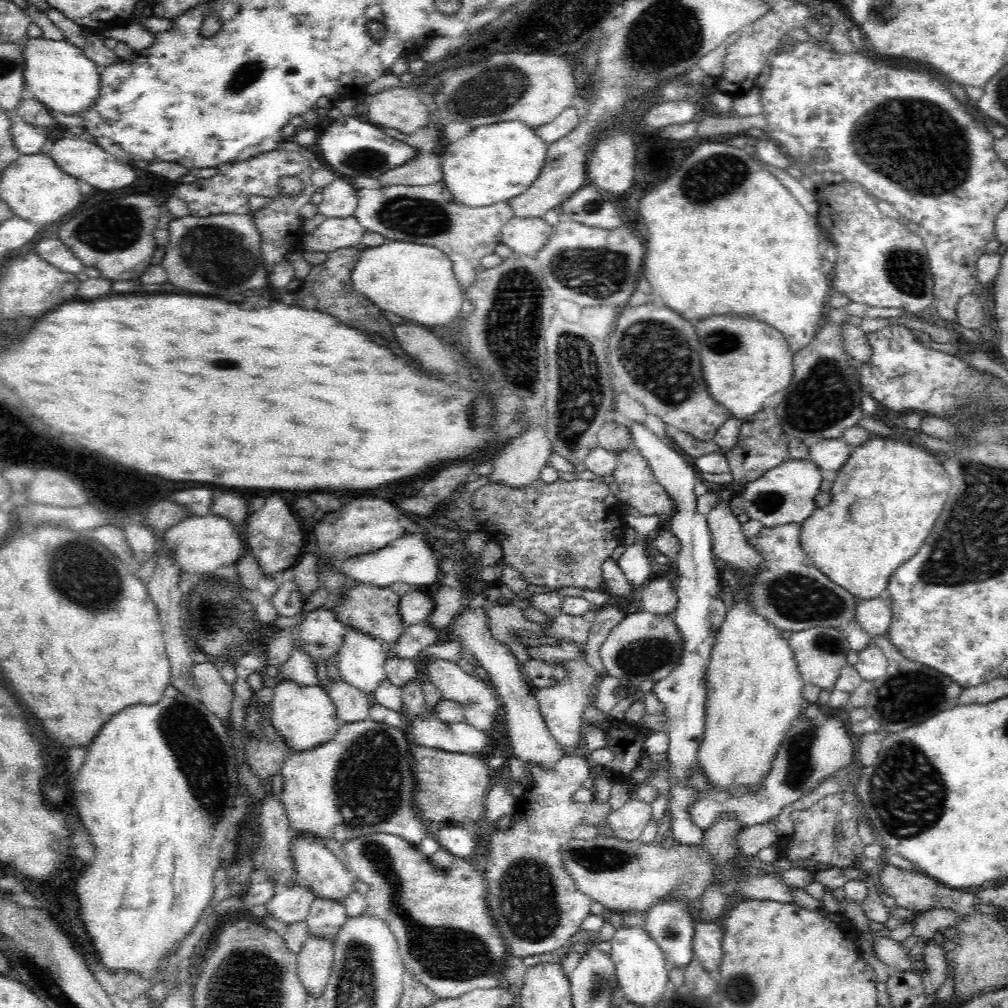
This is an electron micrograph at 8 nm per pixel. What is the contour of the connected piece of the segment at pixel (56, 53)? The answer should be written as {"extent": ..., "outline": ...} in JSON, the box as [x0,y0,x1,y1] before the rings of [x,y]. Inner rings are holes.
{"extent":[22,37,101,120],"outline":[[[26,37],[22,41],[22,53],[24,53],[24,59],[26,59],[24,71],[24,81],[26,82],[25,95],[38,100],[59,118],[66,114],[66,116],[70,116],[71,120],[71,115],[80,115],[97,102],[99,90],[101,89],[101,77],[98,74],[97,65],[82,50],[75,47],[74,44],[66,41],[66,39],[48,40],[42,37]]]}

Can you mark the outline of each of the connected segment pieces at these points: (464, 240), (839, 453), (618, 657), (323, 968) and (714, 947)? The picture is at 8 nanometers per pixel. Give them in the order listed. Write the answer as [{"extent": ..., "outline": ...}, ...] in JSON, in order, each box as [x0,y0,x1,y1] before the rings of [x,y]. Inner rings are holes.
[{"extent":[354,181,515,293],"outline":[[[444,181],[426,186],[404,186],[400,184],[400,186],[380,186],[376,189],[358,188],[356,197],[358,197],[358,207],[354,216],[364,229],[381,234],[386,241],[415,242],[438,247],[450,257],[454,274],[459,285],[464,289],[464,293],[474,284],[477,276],[476,268],[480,266],[482,259],[496,252],[496,246],[502,240],[503,226],[515,216],[509,201],[497,202],[497,204],[480,208],[465,206],[462,202],[452,198]]]},{"extent":[808,438,852,470],"outline":[[[841,438],[822,439],[818,444],[809,447],[808,459],[814,461],[820,470],[840,470],[852,448]]]},{"extent":[599,611,683,680],"outline":[[[637,611],[629,614],[616,626],[601,646],[599,655],[608,676],[620,679],[652,680],[666,678],[678,664],[683,640],[672,616]]]},{"extent":[298,931,335,997],"outline":[[[308,931],[298,957],[298,975],[302,985],[307,988],[307,995],[319,997],[325,992],[329,976],[333,971],[335,941],[328,937],[316,937]]]},{"extent":[693,922,723,971],"outline":[[[698,922],[695,926],[693,950],[706,971],[719,970],[722,960],[723,927],[716,923]]]}]

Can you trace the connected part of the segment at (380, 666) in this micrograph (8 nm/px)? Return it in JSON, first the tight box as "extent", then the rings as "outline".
{"extent":[337,626,387,694],"outline":[[[346,626],[337,657],[341,678],[365,694],[374,694],[387,677],[386,650],[380,639]]]}

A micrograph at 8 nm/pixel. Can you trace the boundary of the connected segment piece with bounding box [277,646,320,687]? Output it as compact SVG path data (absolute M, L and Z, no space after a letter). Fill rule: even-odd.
M293 646L292 649L290 658L280 667L281 673L277 676L280 682L292 679L303 687L318 684L320 680L314 659L302 647Z

